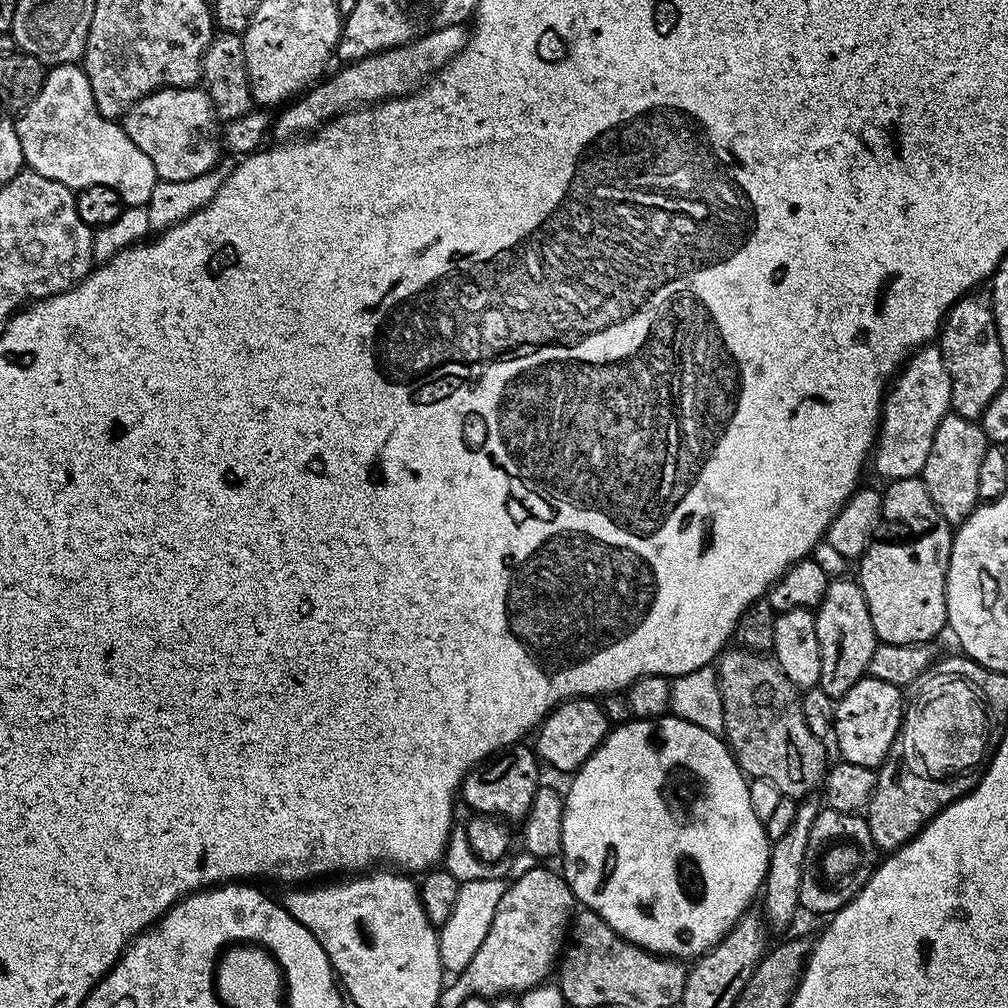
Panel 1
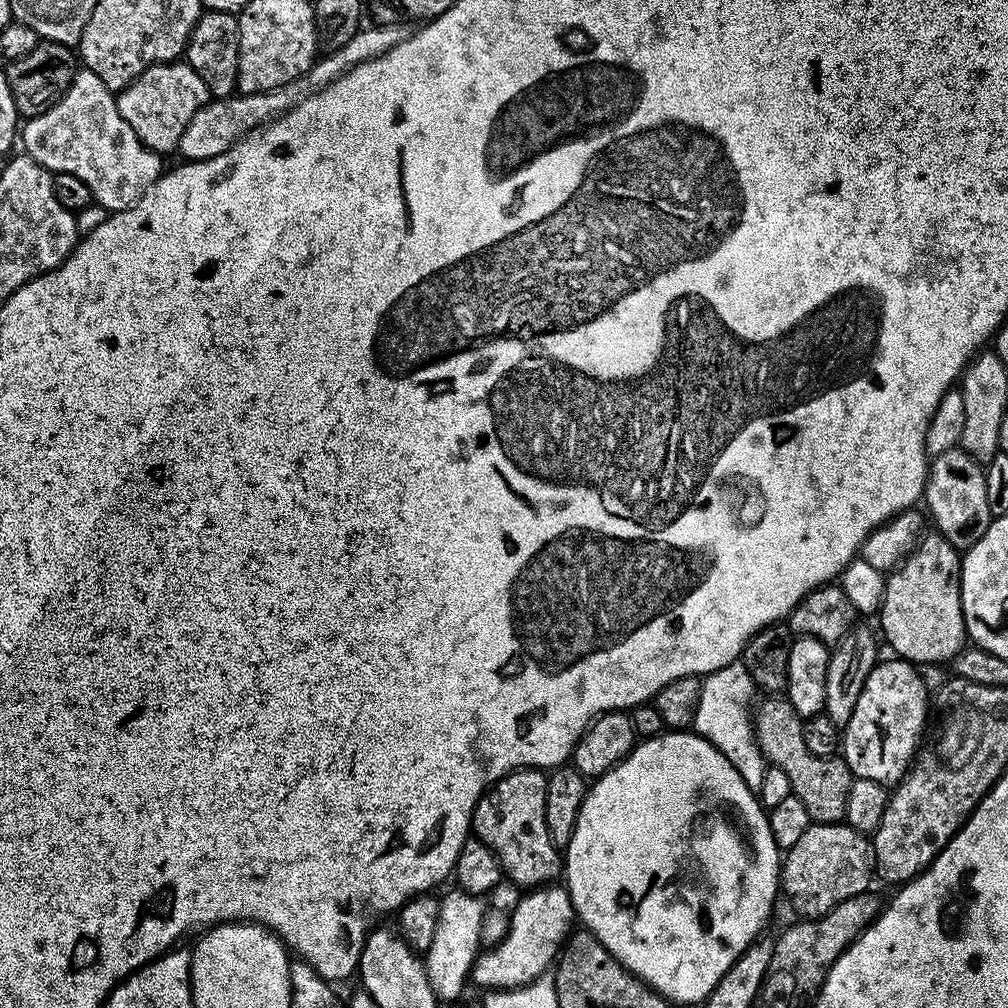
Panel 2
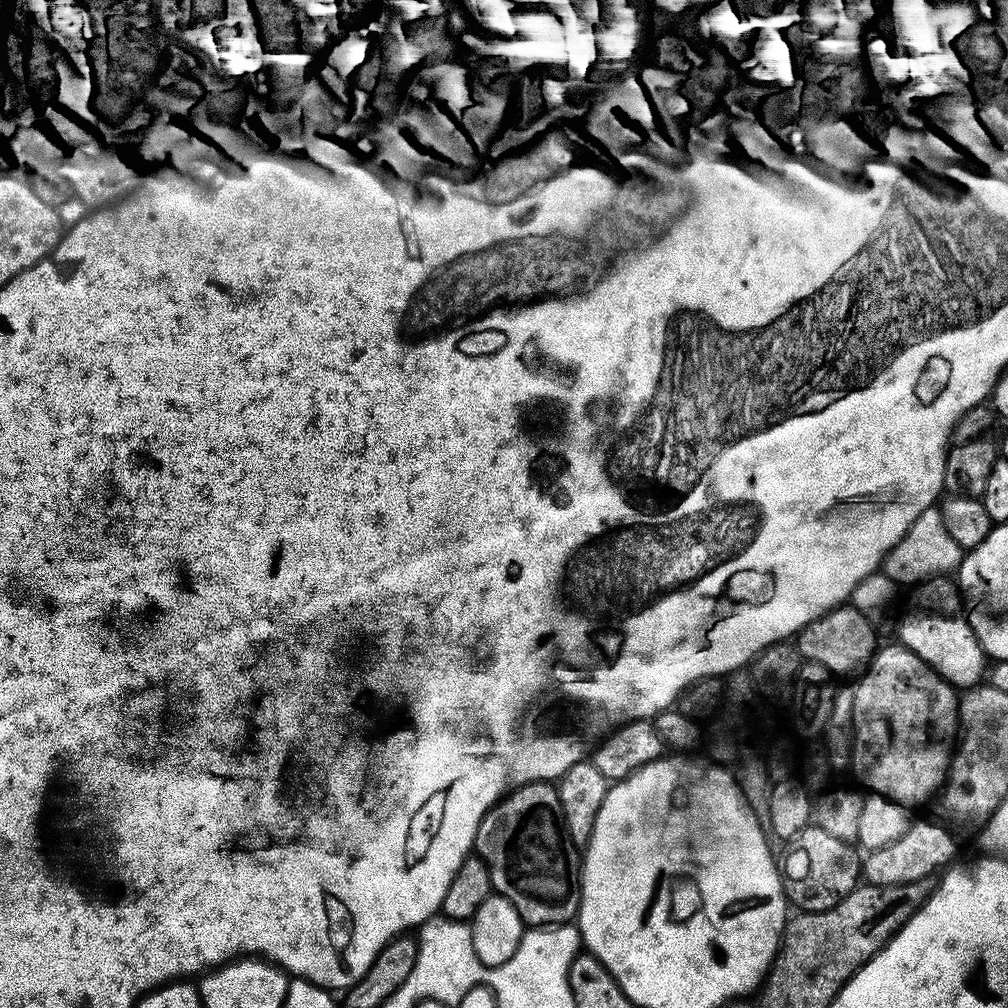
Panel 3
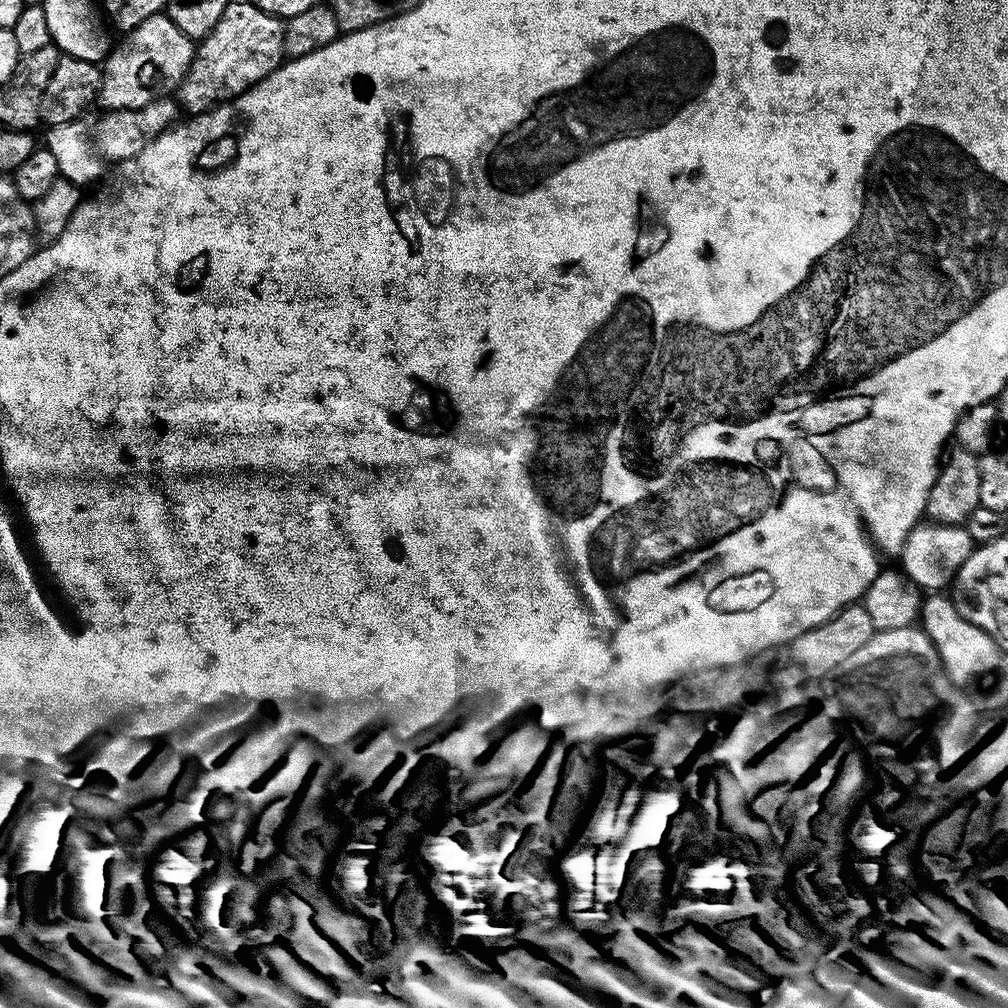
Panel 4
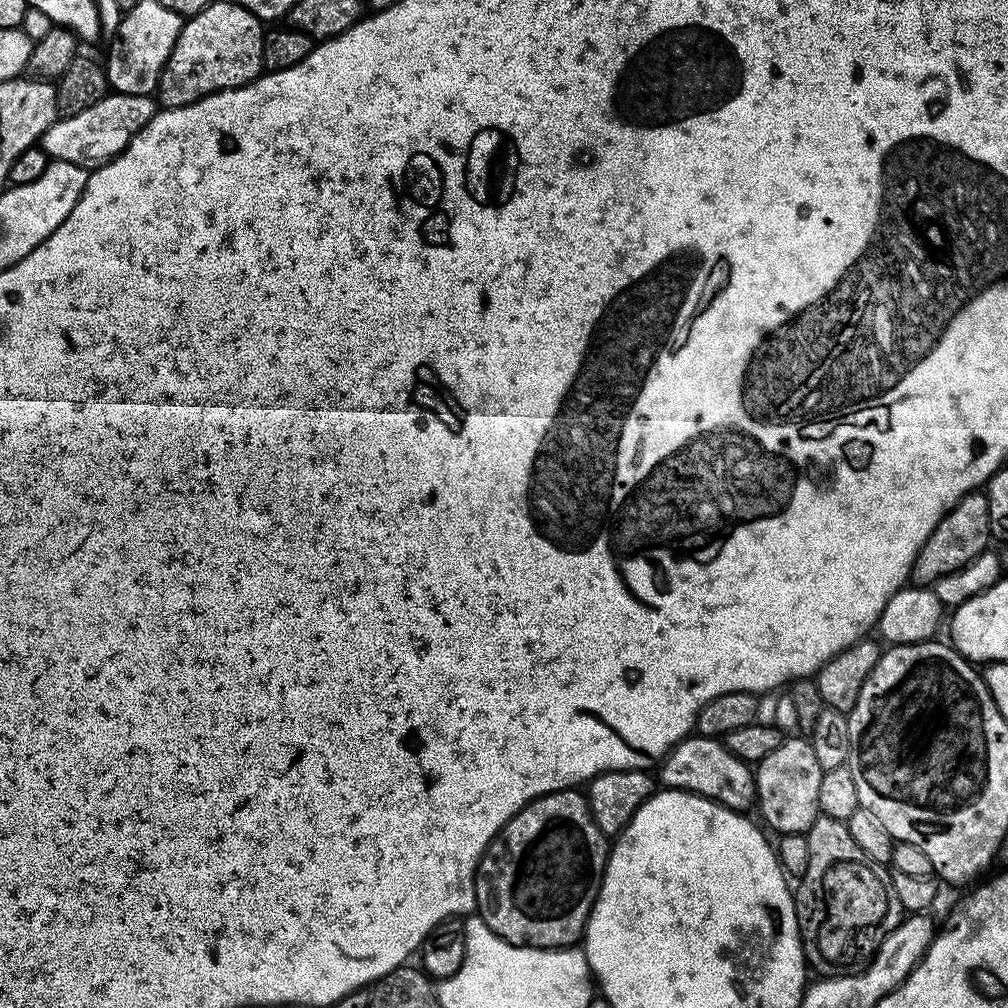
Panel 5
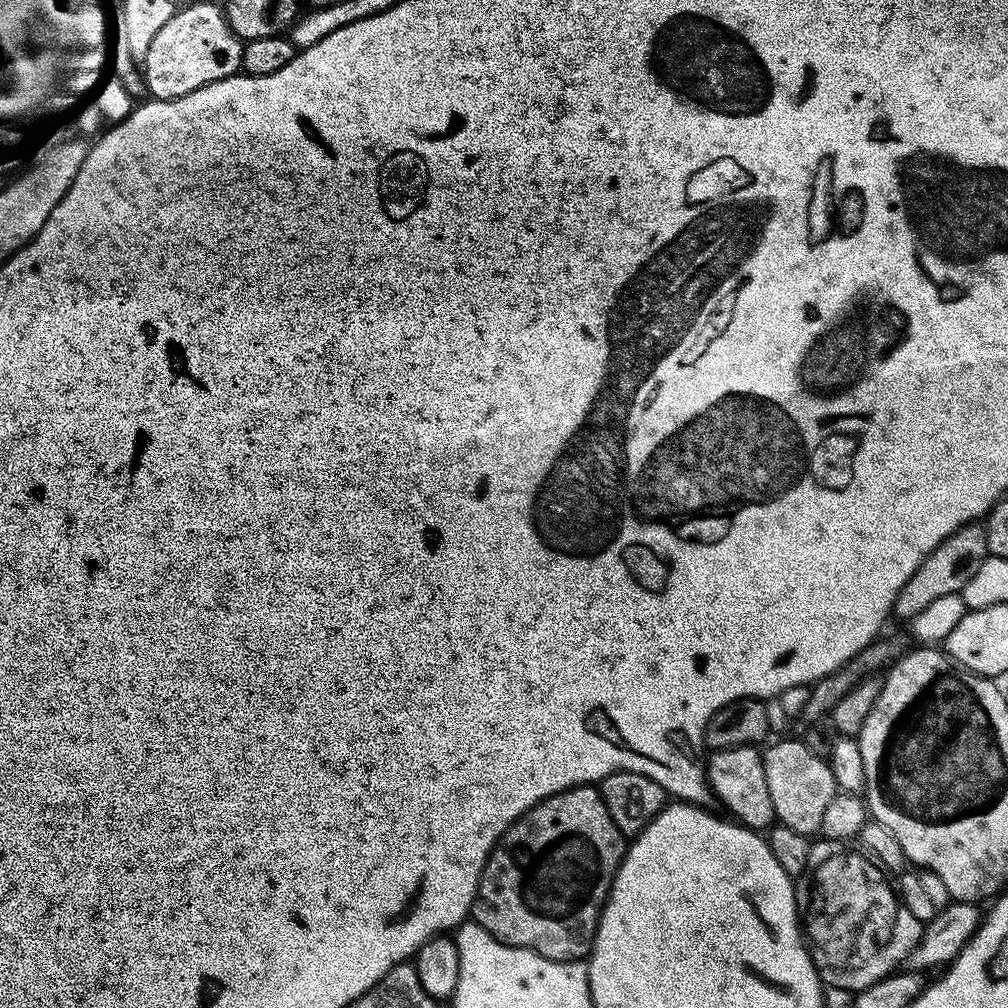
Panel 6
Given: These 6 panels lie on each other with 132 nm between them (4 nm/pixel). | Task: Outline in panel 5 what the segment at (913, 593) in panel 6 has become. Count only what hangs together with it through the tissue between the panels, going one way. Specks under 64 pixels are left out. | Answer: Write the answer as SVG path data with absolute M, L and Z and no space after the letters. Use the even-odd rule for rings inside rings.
M983 491L967 492L960 501L938 522L938 526L926 538L922 550L918 550L912 563L911 583L916 586L932 586L940 577L956 572L982 554L989 547L990 506Z

